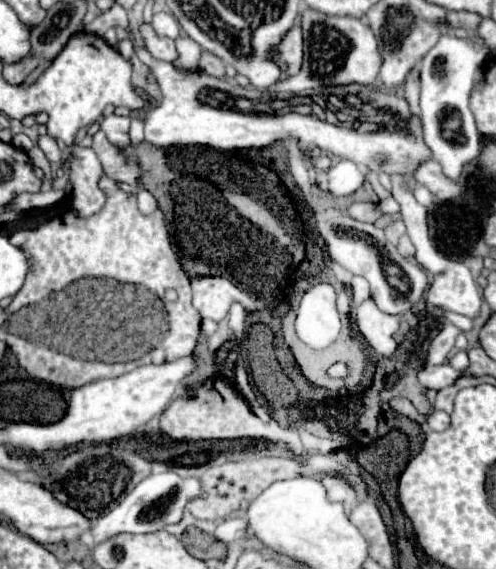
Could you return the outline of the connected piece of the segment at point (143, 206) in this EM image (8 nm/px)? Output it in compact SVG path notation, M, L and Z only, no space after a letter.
M140 190L140 194L138 194L138 208L140 208L142 214L152 214L152 210L158 208L154 196L148 190Z

